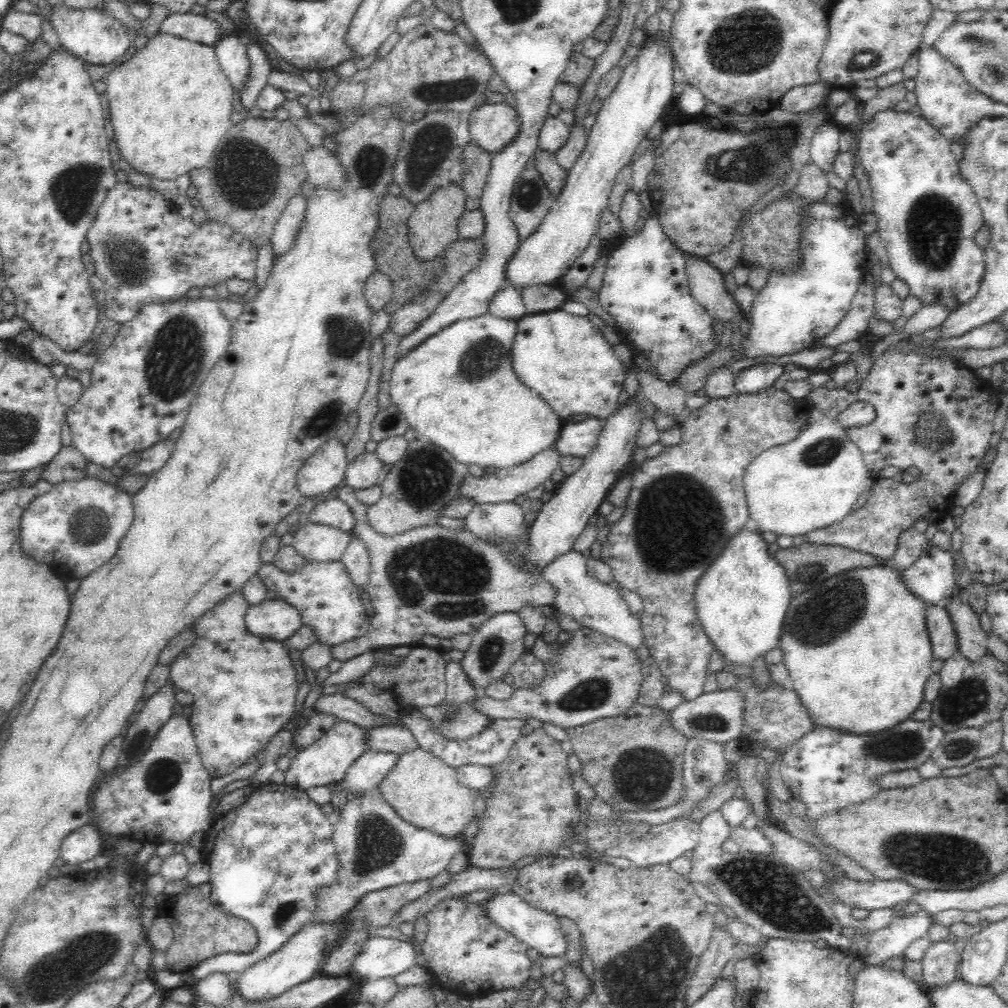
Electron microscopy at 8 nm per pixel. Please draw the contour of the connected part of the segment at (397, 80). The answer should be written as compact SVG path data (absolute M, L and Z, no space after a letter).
M425 22L408 31L381 61L376 61L366 70L356 72L352 77L342 78L331 94L331 111L354 112L389 108L402 112L448 112L456 111L467 115L480 105L484 92L490 88L493 66L474 45L464 42L458 34L437 29L431 22Z

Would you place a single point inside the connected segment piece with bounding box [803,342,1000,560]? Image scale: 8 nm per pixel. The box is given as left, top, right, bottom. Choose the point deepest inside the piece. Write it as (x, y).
(931, 413)

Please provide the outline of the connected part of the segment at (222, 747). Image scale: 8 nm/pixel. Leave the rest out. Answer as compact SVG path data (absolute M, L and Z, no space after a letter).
M228 601L220 602L193 625L195 640L170 663L171 683L192 694L194 709L189 722L198 753L209 778L228 776L244 766L292 720L298 694L297 667L292 664L291 648L280 640L264 639L246 628L244 618L228 614Z

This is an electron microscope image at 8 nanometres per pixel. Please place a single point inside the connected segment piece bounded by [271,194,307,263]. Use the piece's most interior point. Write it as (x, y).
(288, 228)

